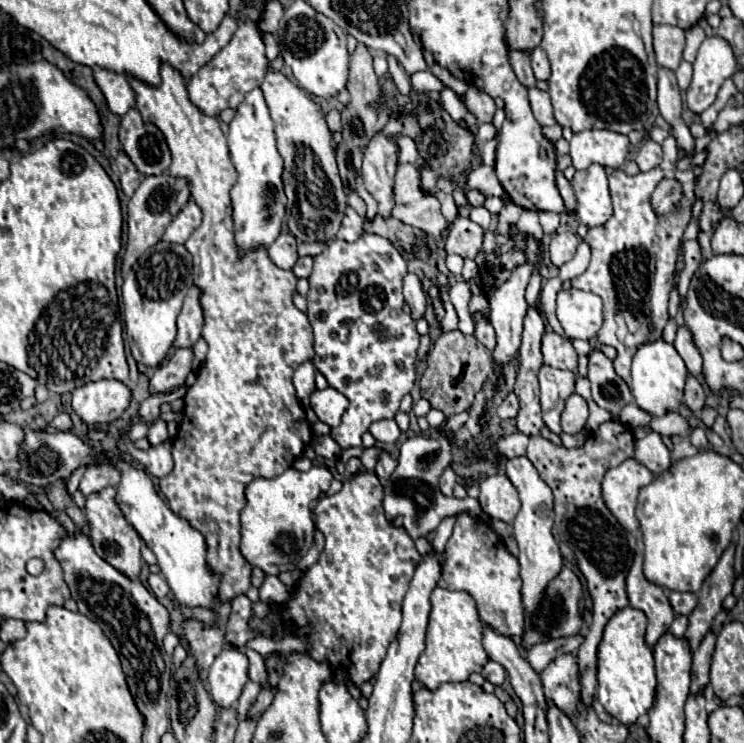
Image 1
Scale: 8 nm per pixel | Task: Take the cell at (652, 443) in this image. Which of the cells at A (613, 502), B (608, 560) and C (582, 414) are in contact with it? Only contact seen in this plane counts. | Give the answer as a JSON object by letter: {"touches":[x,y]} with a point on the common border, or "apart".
{"A":{"touches":[643,465]},"B":{"touches":[633,447]},"C":"apart"}

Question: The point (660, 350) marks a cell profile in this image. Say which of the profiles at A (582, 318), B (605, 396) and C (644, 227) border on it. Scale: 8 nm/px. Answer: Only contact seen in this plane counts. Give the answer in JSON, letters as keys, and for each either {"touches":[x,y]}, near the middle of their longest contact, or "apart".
{"A":"apart","B":{"touches":[631,393]},"C":{"touches":[634,354]}}

